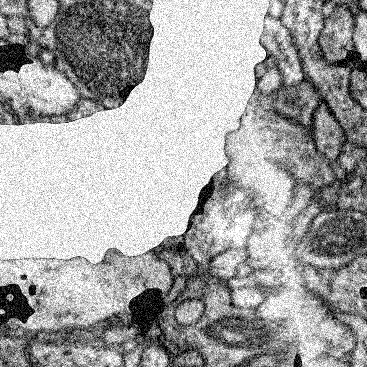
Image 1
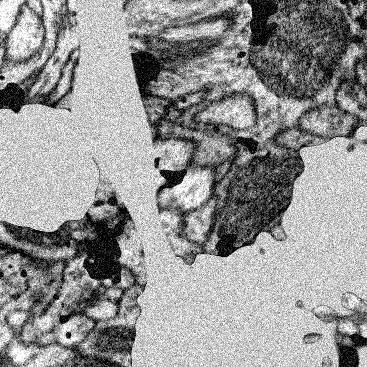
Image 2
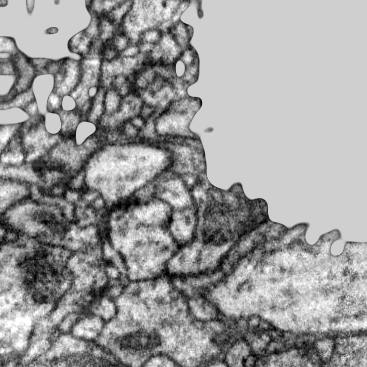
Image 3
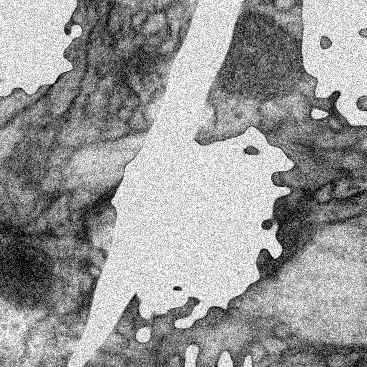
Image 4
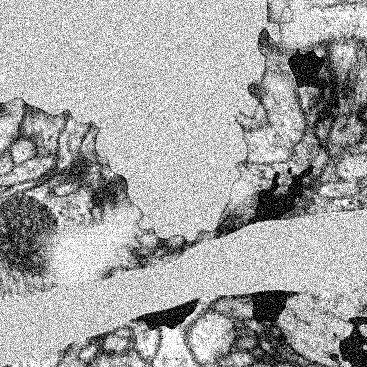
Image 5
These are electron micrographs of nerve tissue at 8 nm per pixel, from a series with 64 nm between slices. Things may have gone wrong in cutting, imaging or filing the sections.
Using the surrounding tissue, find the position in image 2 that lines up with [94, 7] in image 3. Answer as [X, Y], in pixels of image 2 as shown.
[69, 9]

